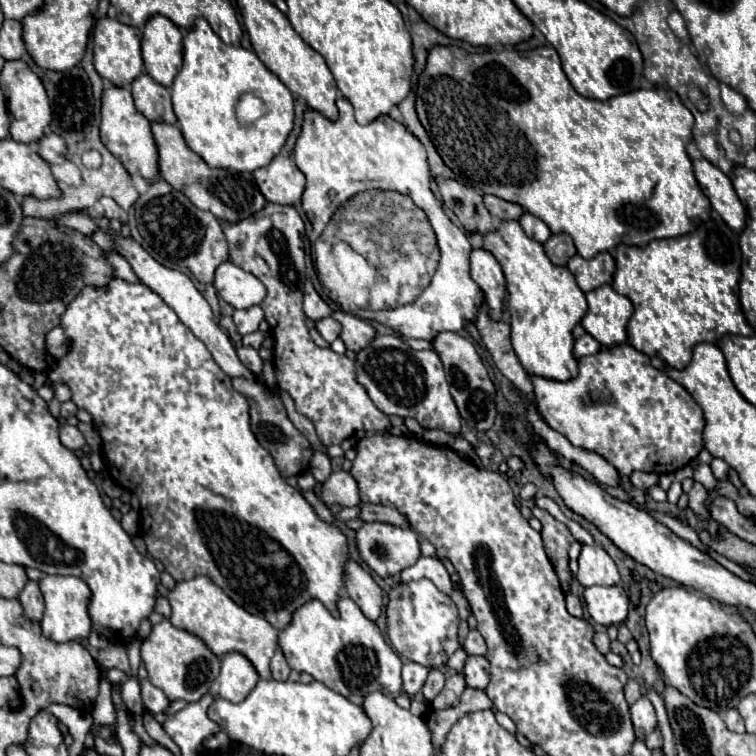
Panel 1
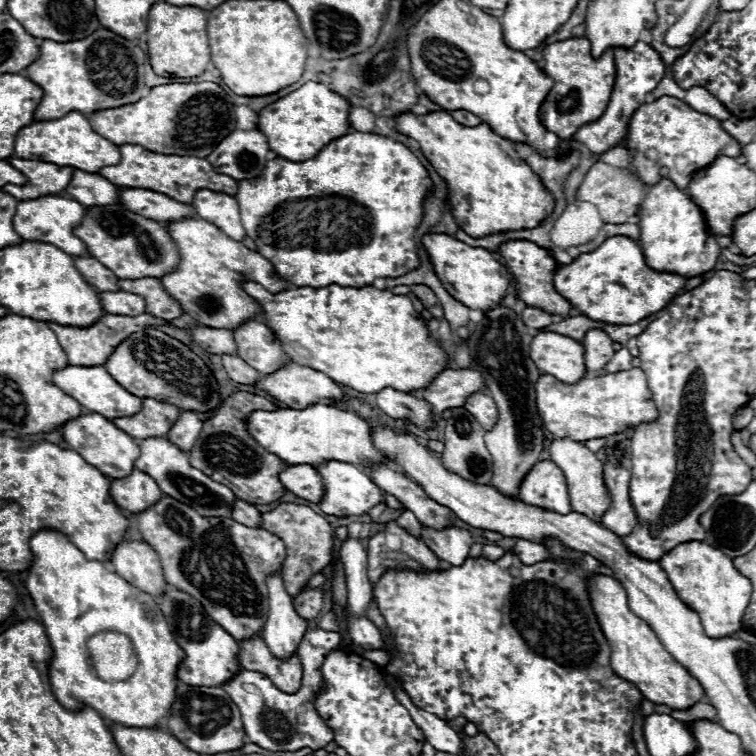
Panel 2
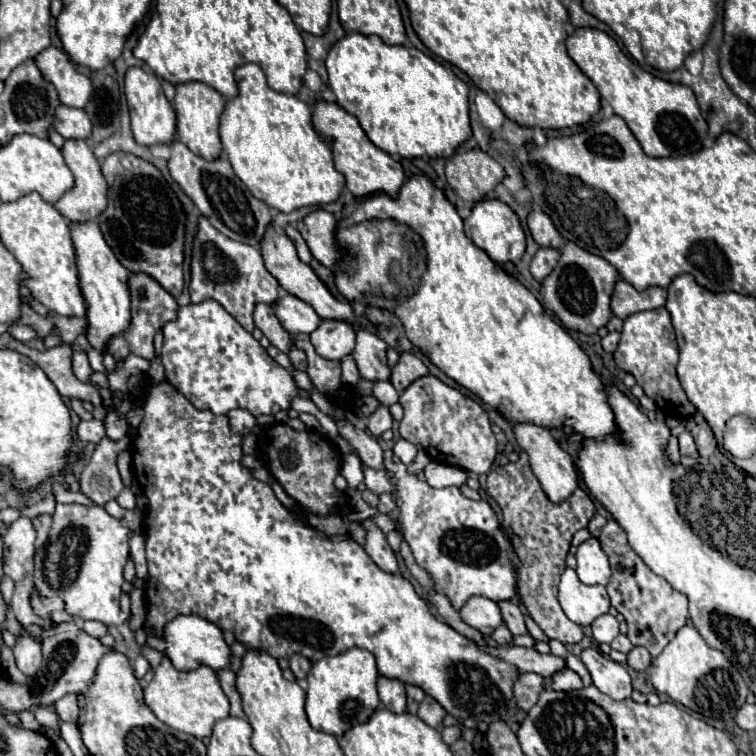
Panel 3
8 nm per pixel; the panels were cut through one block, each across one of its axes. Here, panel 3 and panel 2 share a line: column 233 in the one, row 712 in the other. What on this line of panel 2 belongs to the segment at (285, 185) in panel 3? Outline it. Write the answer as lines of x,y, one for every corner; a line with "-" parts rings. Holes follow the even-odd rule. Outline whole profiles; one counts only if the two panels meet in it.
38,530
30,538
30,552
34,554
34,562
26,570
26,590
36,606
36,612
40,614
40,620
46,628
46,636
52,646
52,658
48,662
48,680
58,702
70,710
78,708
80,704
88,704
104,720
120,722
126,726
158,726
162,718
168,718
168,708
176,694
176,666
184,658
184,650
176,644
174,634
156,600
150,594
140,592
136,586
126,582
116,572
112,572
104,562
86,560
86,556
68,540
68,536
58,530
-
98,632
120,632
130,638
132,648
138,656
138,664
136,672
128,680
104,682
92,670
88,640

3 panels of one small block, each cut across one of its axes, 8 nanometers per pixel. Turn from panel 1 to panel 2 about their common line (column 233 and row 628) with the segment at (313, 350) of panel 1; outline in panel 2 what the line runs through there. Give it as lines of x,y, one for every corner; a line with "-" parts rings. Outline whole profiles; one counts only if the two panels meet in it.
170,496
140,512
138,528
142,538
158,552
168,584
200,600
208,616
236,640
256,632
262,634
268,616
264,578
270,572
280,572
286,558
280,538
262,528
238,524
232,518
204,518

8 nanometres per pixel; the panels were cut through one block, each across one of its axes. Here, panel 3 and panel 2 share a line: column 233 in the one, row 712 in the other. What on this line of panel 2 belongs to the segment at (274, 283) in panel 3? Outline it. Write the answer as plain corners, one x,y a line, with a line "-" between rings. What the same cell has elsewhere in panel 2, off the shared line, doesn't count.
320,628
310,630
302,642
300,642
300,662
302,662
302,686
298,692
294,694
286,694
282,690
278,690
270,678
266,678
260,672
254,670
240,670
238,674
234,674
228,682
222,684
222,690
226,690
232,698
232,702
236,702
240,716
242,716
242,724
244,724
244,732
248,734
246,738
266,750
282,750
282,752
294,752
300,748
324,748
334,740
334,732
326,726
326,722
316,714
314,708
314,694
322,684
322,672
320,666
324,662
324,656
338,648
340,644
340,634
338,632
324,632

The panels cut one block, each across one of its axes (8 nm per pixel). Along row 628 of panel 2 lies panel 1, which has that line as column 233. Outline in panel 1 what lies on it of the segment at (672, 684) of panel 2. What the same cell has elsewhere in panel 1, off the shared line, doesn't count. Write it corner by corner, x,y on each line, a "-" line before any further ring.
196,576
192,580
178,582
176,588
170,590
168,602
172,606
172,626
198,636
216,656
224,656
228,652
244,654
262,680
272,680
270,658
274,656
278,644
278,630
270,622
252,616
234,604
208,576

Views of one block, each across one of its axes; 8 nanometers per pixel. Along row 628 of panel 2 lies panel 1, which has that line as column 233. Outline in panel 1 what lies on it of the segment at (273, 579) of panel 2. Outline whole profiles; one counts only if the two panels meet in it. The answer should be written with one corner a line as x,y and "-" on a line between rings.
230,260
218,266
214,288
218,290
218,296
234,308
250,308
260,304
266,296
266,286
254,274
244,272

